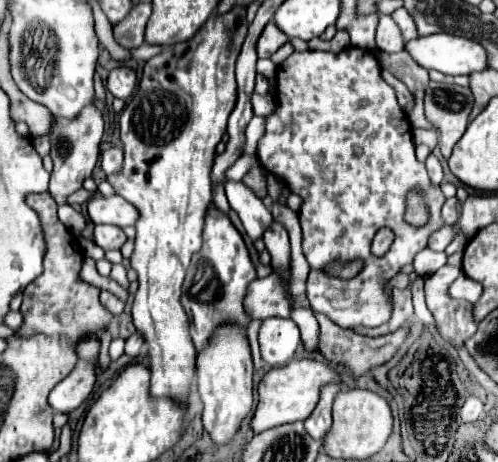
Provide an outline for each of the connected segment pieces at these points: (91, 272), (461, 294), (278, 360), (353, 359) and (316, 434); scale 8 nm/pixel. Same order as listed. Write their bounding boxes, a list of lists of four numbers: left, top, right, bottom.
[[80,257,127,301],[449,275,481,301],[259,319,299,367],[315,313,407,377],[305,385,339,441]]

